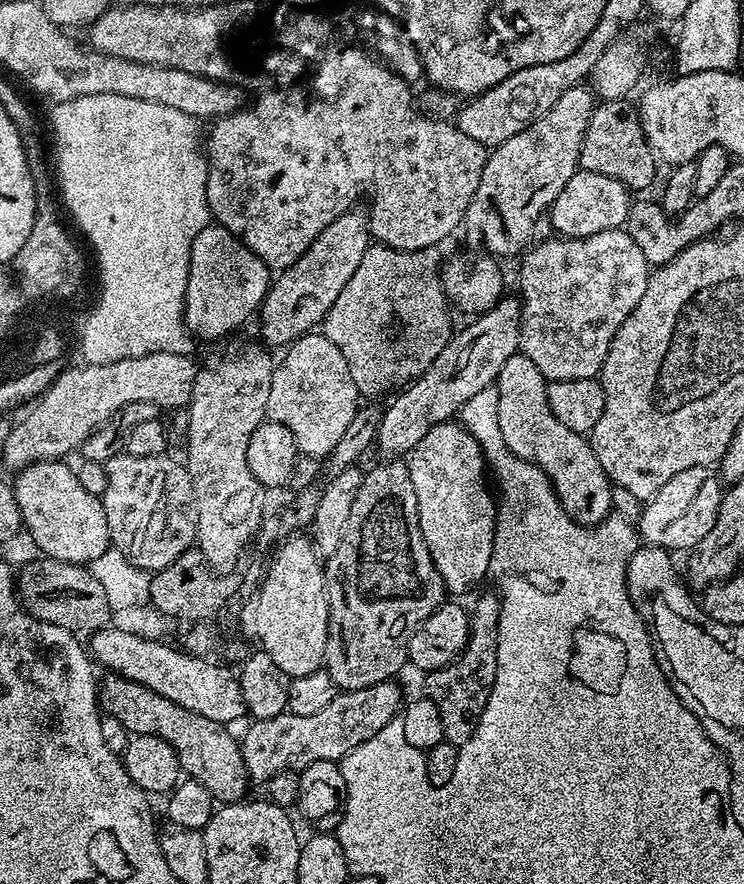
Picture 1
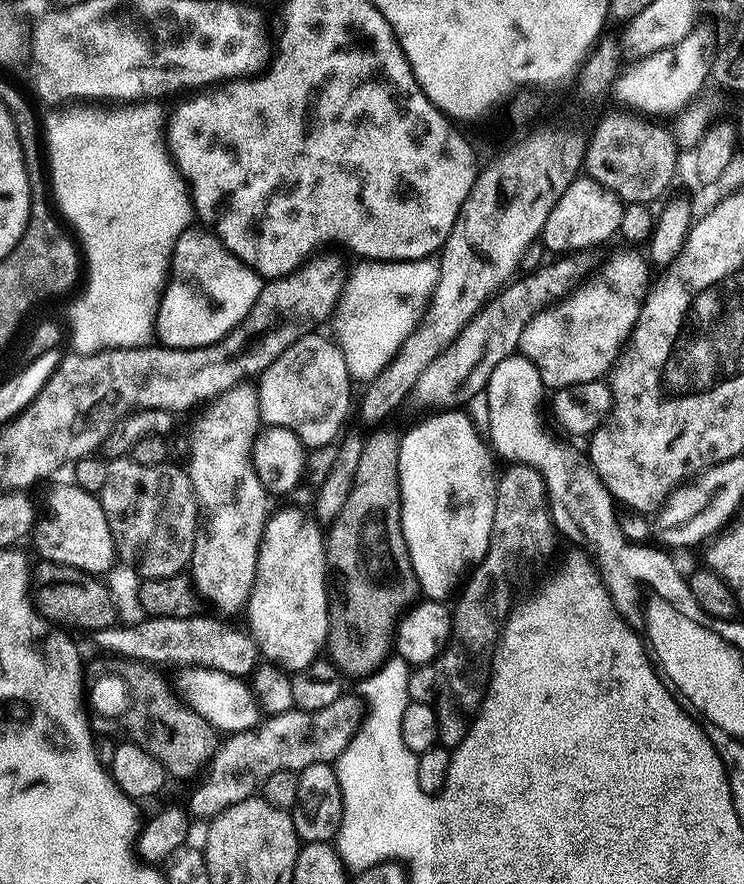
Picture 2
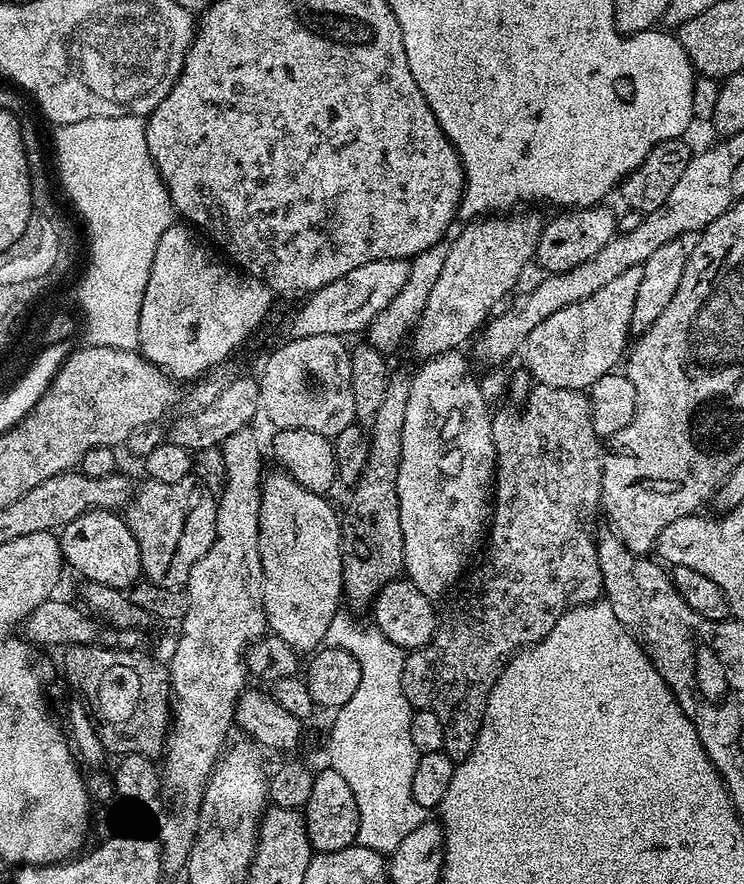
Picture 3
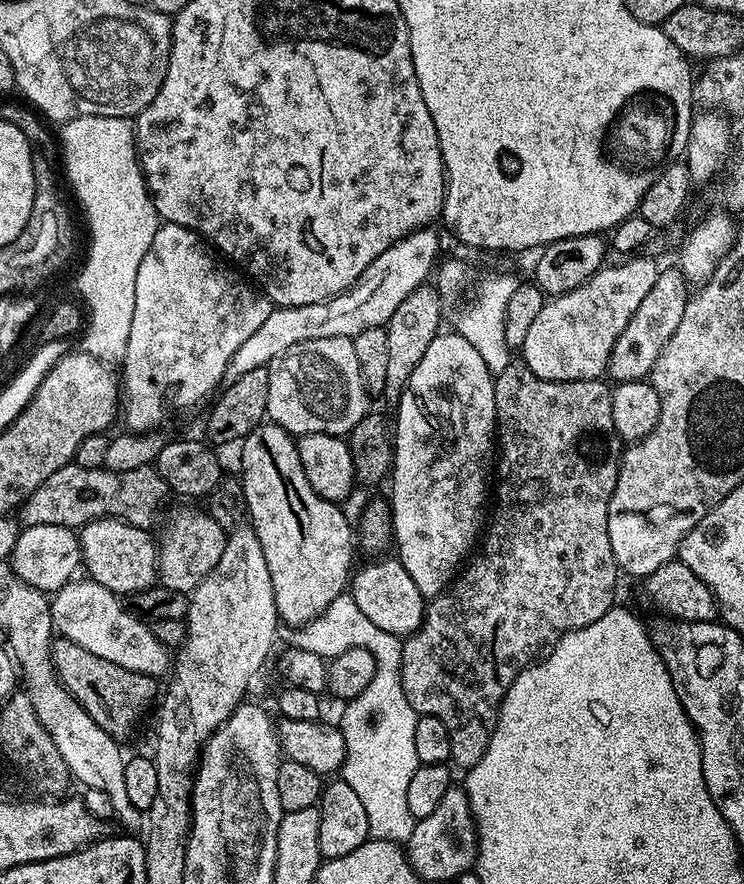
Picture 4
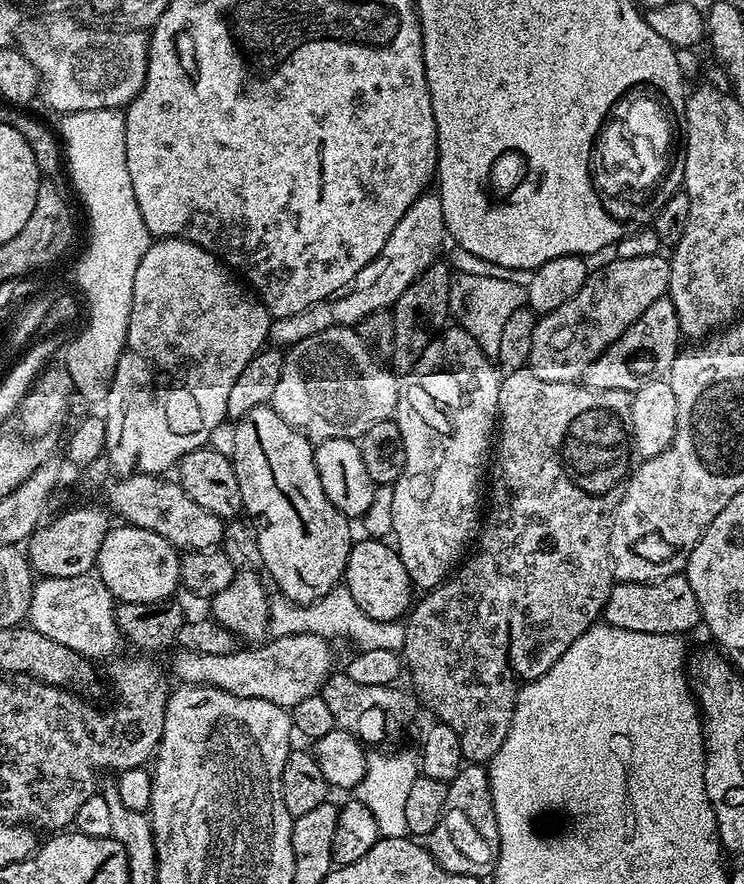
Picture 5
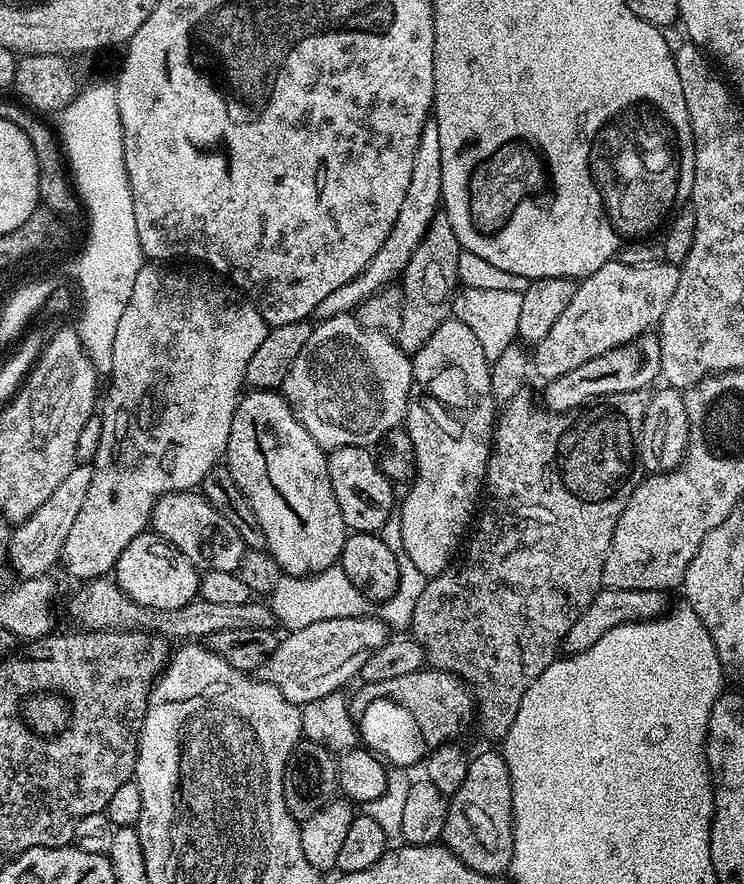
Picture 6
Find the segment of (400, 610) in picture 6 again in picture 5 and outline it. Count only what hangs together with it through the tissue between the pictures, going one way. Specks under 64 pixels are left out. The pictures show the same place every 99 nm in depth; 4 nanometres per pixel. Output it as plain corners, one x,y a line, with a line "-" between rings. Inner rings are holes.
337,586
330,590
318,602
313,604
295,604
276,594
268,602
268,630
267,635
275,638
278,636
289,636
290,634
314,634
323,636
329,642
336,642
339,636
345,636
348,640
353,640
360,650
390,650
400,652
406,642
406,630
400,620
390,622
378,622
378,618
370,618
358,602
354,602
354,594
343,586

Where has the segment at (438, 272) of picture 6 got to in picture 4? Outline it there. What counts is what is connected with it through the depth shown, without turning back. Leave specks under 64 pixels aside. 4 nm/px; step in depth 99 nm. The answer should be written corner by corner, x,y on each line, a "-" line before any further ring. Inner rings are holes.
425,282
413,290
410,298
406,298
406,302
402,302
402,306
398,306
398,310
394,310
394,314
388,320
388,364
382,396
383,399
388,399
392,406
399,405
400,395
410,382
410,374
414,374
414,366
418,366
422,354
426,354
430,342
434,342
434,338
441,331
440,319
444,316
444,304
439,290
431,283

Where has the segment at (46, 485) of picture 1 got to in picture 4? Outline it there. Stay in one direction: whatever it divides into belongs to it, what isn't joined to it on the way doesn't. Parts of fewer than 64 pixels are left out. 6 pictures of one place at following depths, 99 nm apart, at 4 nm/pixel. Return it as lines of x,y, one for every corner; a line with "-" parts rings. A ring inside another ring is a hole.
92,520
85,524
78,532
80,538
80,555
82,557
83,571
106,590
117,594
135,594
153,587
158,580
158,544
151,531
136,528
133,524
127,524
125,520

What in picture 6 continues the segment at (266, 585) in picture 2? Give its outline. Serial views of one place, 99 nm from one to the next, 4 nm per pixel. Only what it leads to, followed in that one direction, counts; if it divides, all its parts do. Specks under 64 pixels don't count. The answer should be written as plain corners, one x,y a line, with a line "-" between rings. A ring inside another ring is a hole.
248,390
239,397
234,422
230,422
226,466
234,482
238,482
238,490
246,494
258,518
258,526
262,526
262,534
266,534
266,551
276,560
283,575
313,576
315,572
333,567
339,561
344,539
350,532
344,526
342,510
332,493
325,449
310,438
310,430
298,422
292,407
279,391

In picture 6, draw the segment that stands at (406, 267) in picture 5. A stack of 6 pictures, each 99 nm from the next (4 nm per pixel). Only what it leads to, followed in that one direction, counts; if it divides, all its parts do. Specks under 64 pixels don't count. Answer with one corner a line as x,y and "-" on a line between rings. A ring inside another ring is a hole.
429,119
422,126
422,138
418,138
418,151
414,153
414,167
410,173
410,187
406,190
406,199
398,210
398,218
394,218
394,226
382,242
382,250
370,258
370,262
346,286
338,286
338,290
326,294
322,302
318,302
315,315
320,320
331,316
342,316
357,309
364,300
375,295
381,289
389,287
401,279
404,267
410,262
414,250
422,242
430,222
441,211
442,201
442,149
438,139
438,122

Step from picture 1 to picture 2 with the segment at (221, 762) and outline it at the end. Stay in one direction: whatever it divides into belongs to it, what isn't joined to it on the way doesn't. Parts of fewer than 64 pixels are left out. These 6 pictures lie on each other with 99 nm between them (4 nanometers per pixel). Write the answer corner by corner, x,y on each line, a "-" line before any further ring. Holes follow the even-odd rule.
138,660
116,662
90,684
90,708
104,720
117,724
133,744
162,762
169,777
188,780
212,759
218,747
218,733
193,708
184,703
179,691
168,685
159,667

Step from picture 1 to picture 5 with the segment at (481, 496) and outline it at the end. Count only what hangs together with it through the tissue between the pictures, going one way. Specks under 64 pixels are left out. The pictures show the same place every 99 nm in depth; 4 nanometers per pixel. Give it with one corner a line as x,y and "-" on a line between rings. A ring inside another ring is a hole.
459,326
445,327
443,331
437,335
436,339
430,342
430,346
426,346
422,358
418,358
418,362
412,367
411,372
403,377
400,386
400,397
396,403
394,421
397,424
397,430
400,431
401,434
401,442
405,450
405,464
400,476
390,488
390,492
392,492
392,532
396,535
394,547
396,551
400,553
402,566
406,566
413,585
415,585
417,589
431,590
443,584
453,569
465,559
466,553
469,551
468,543
470,543
471,540
473,543
473,541
477,539
478,529
482,524
480,491
482,491
483,488
485,491
486,488
486,480
484,484
484,471
487,470
488,464
490,468
490,453
494,448
494,433
498,428
498,390
500,389
501,379
502,376
498,371
497,365
482,352
478,346
478,342
476,342
464,328

